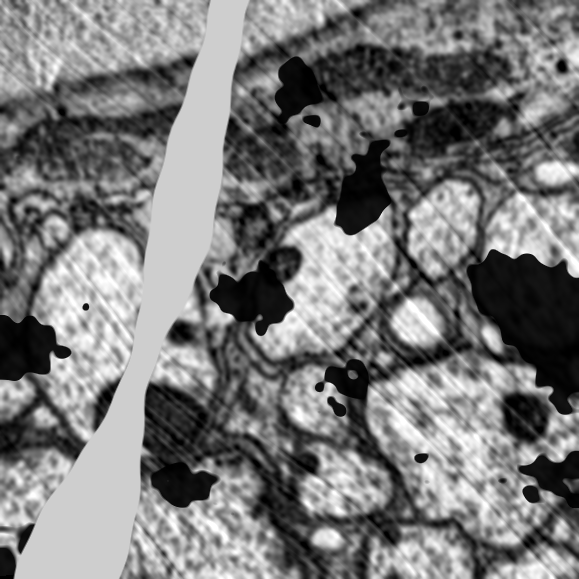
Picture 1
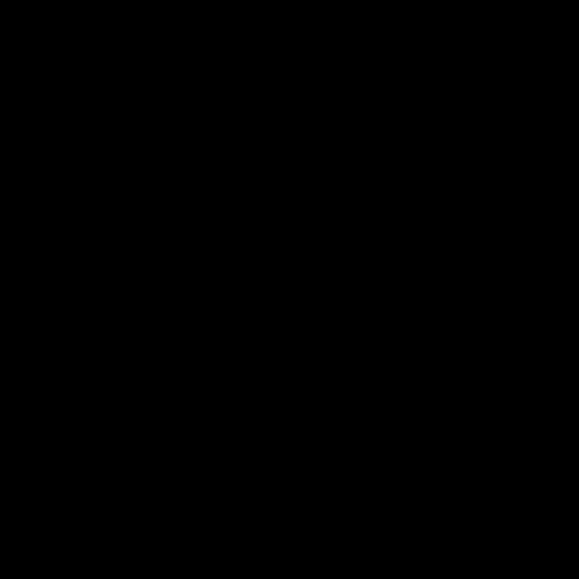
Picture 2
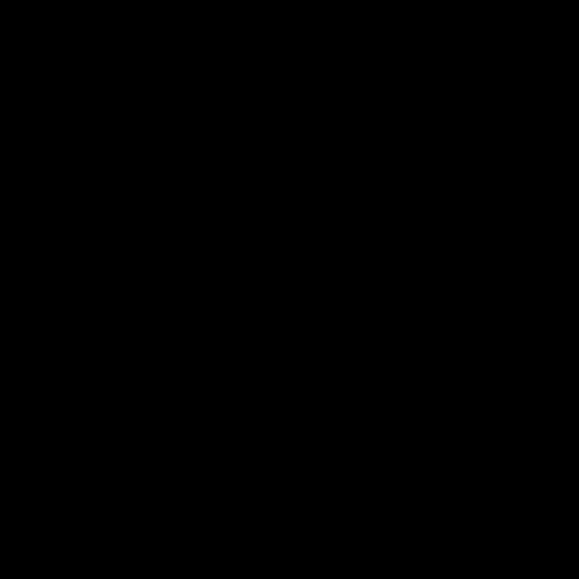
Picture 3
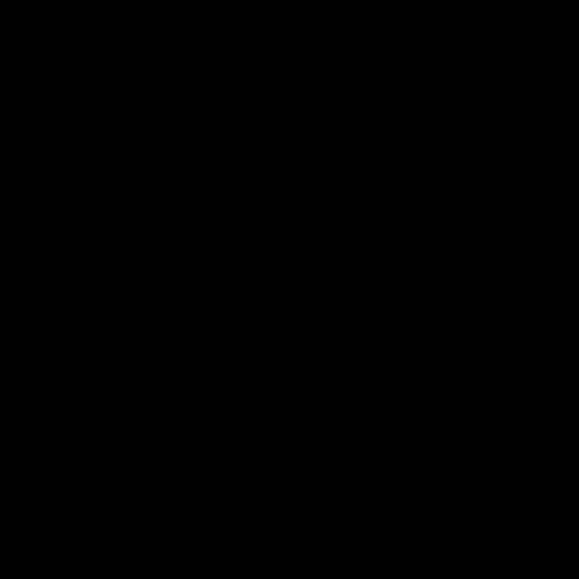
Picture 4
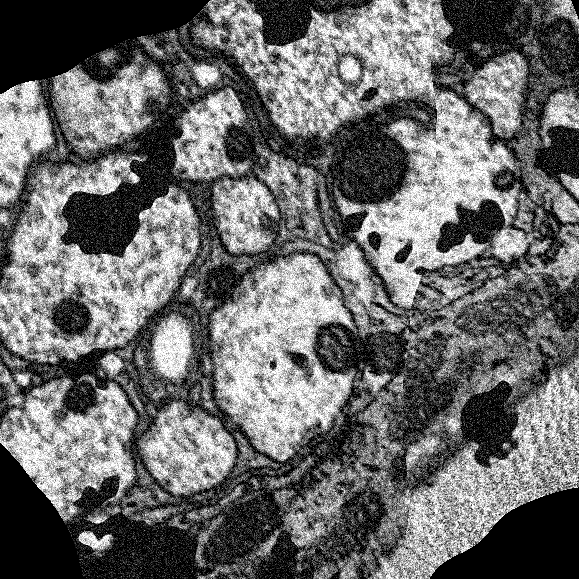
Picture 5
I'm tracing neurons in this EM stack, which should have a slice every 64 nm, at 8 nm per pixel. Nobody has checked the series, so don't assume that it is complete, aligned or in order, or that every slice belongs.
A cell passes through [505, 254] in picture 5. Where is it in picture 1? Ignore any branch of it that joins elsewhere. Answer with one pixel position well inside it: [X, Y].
[54, 231]

